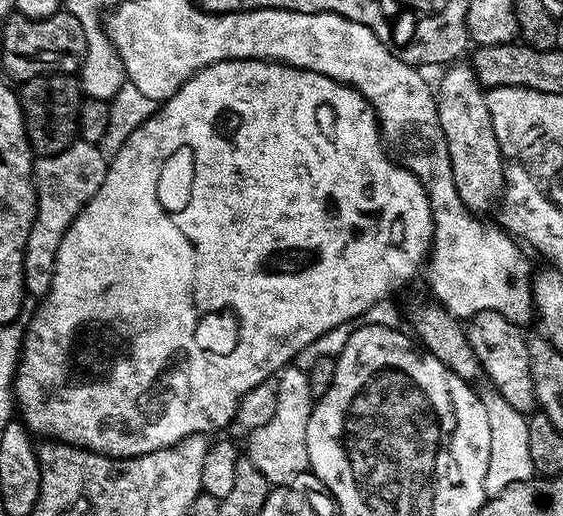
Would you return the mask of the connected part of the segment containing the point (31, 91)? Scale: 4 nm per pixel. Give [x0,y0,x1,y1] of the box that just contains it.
[17,73,84,156]

